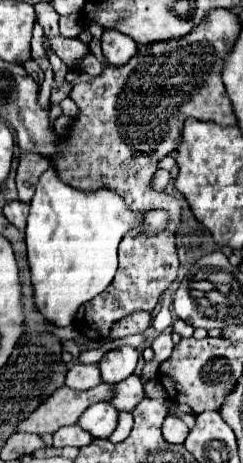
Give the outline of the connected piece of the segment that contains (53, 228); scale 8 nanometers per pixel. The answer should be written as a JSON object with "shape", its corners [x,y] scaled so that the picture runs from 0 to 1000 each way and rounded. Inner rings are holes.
{"shape":[[[198,363],[123,436],[107,531],[132,587],[140,648],[189,691],[230,704],[288,704],[329,657],[403,639],[469,600],[477,540],[535,492],[584,492],[609,510],[691,488],[683,454],[543,458],[519,432],[469,410],[313,410],[239,389],[222,363]]]}

